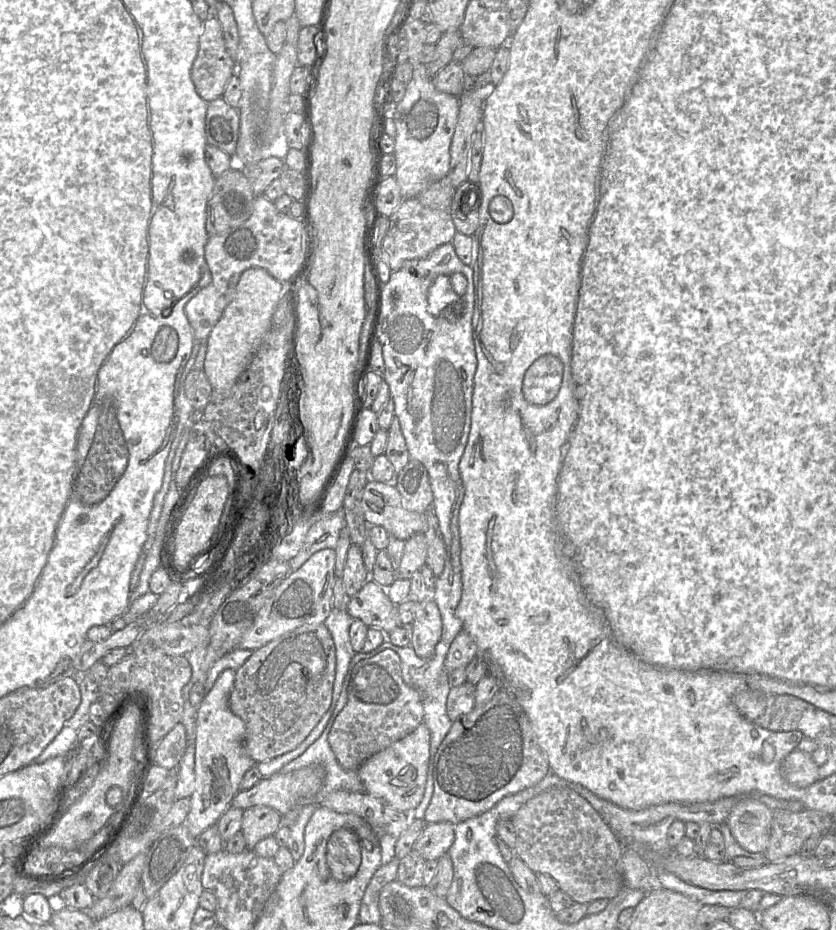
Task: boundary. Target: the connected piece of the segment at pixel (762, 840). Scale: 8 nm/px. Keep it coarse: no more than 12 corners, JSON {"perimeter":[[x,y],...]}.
{"perimeter":[[740,797],[725,824],[749,852],[765,852],[772,810]]}

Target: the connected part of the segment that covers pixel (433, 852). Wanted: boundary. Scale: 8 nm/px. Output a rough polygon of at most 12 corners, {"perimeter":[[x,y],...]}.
{"perimeter":[[450,822],[427,823],[413,850],[438,860],[454,841]]}

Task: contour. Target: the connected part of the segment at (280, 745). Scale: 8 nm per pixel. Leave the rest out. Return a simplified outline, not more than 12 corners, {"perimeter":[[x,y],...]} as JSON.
{"perimeter":[[321,623],[255,650],[228,705],[255,763],[295,749],[331,703]]}

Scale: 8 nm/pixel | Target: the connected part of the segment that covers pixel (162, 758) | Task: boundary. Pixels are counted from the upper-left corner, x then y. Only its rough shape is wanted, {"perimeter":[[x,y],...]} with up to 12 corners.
{"perimeter":[[177,723],[153,745],[151,764],[177,767],[187,748]]}

